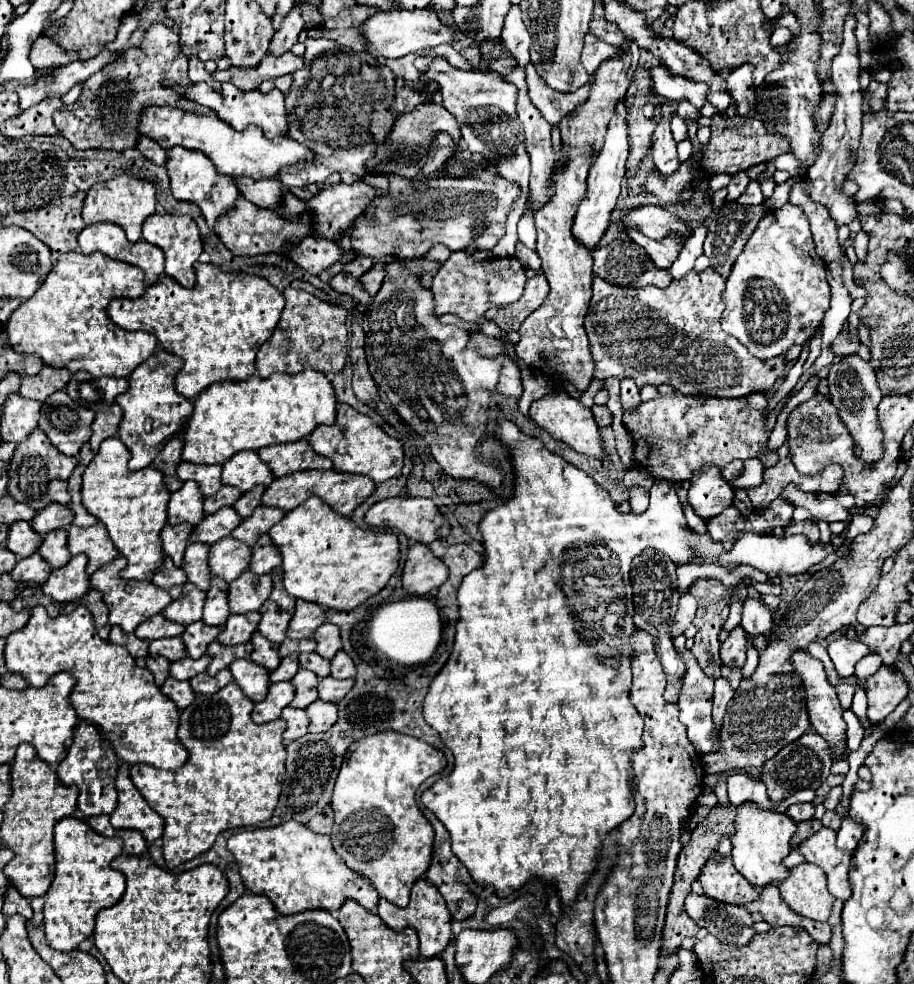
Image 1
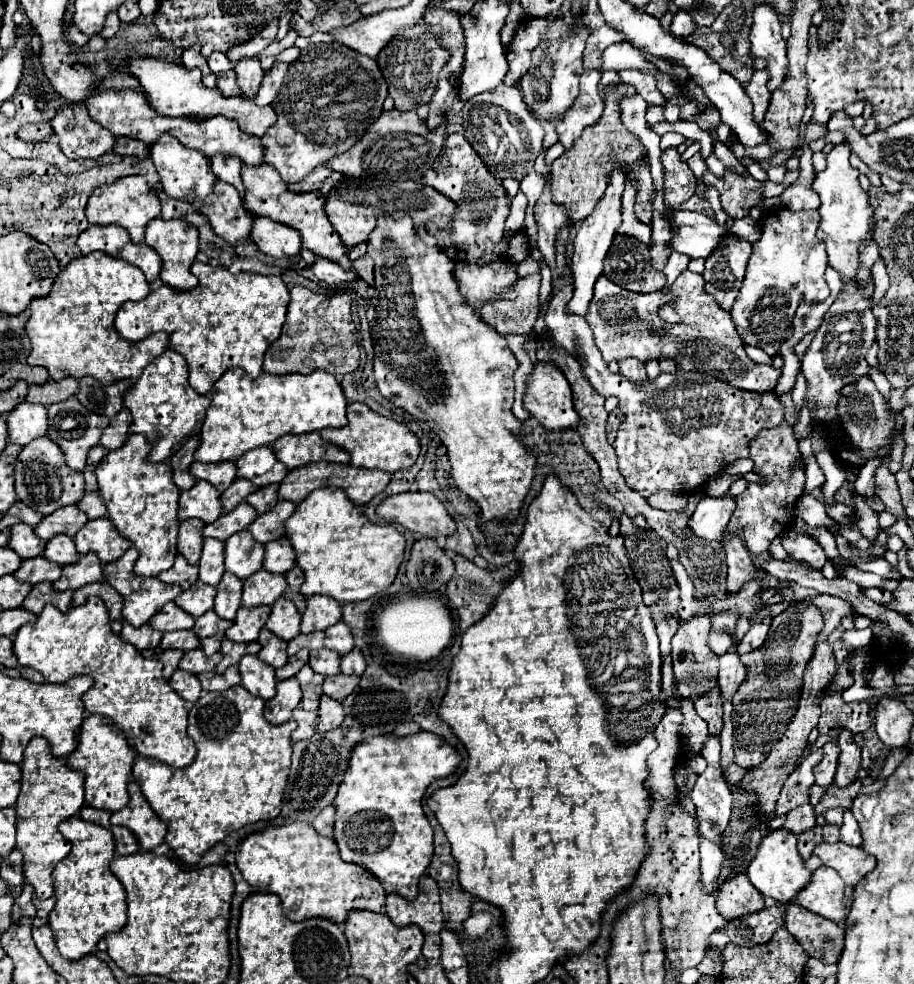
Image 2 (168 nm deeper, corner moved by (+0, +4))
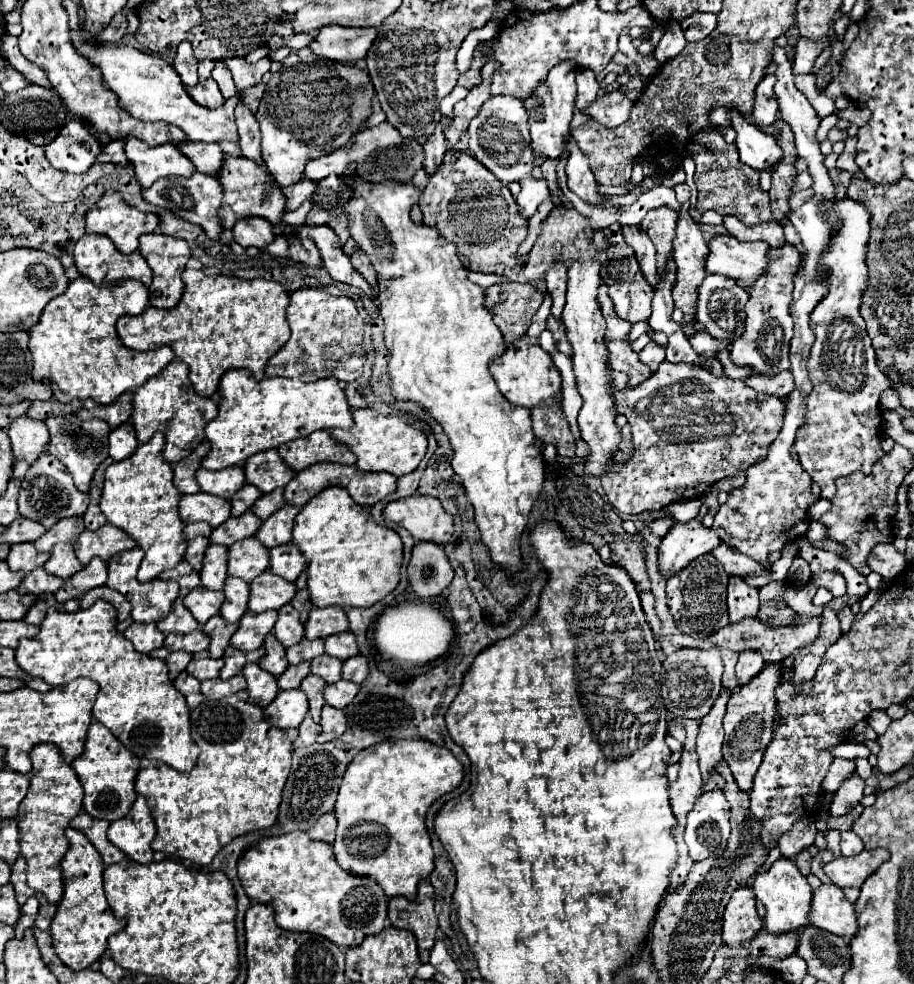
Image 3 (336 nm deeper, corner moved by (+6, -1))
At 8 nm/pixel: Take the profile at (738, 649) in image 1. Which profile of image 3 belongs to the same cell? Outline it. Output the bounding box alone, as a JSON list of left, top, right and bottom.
[697,690,729,782]

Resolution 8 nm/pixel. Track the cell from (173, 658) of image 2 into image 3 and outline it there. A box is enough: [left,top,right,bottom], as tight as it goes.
[167,652,191,680]

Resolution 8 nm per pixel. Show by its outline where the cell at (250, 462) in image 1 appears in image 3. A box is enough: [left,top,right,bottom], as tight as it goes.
[245,450,295,492]

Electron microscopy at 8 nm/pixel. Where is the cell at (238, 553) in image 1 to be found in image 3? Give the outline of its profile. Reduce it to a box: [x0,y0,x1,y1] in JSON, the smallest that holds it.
[229,536,269,582]

